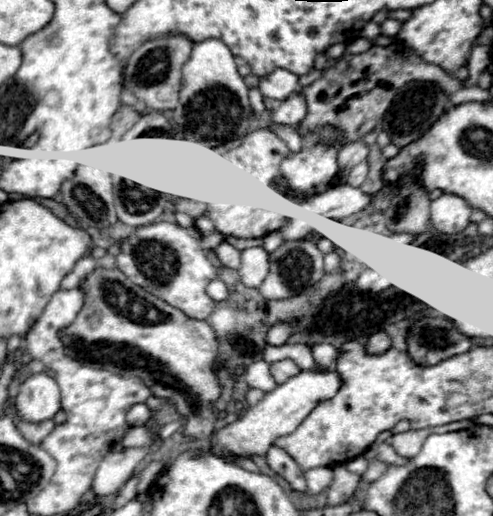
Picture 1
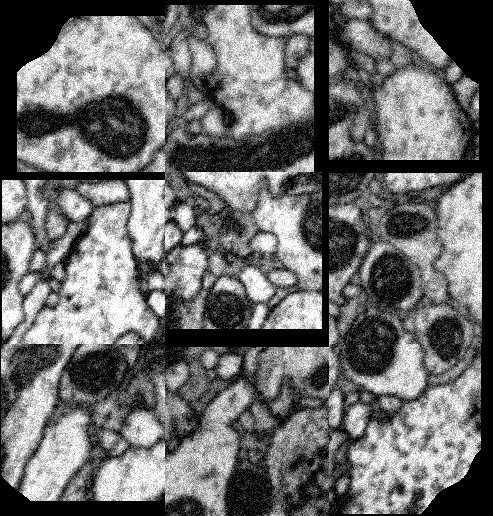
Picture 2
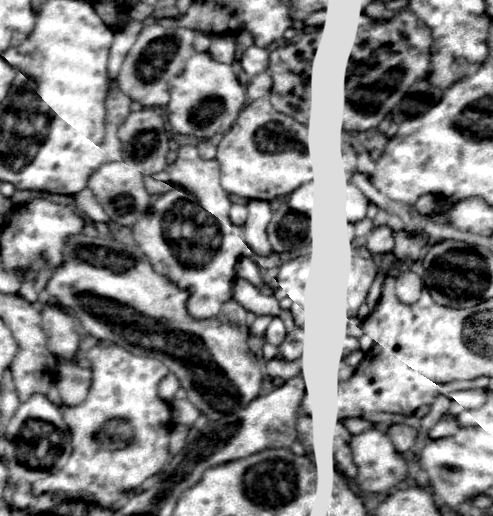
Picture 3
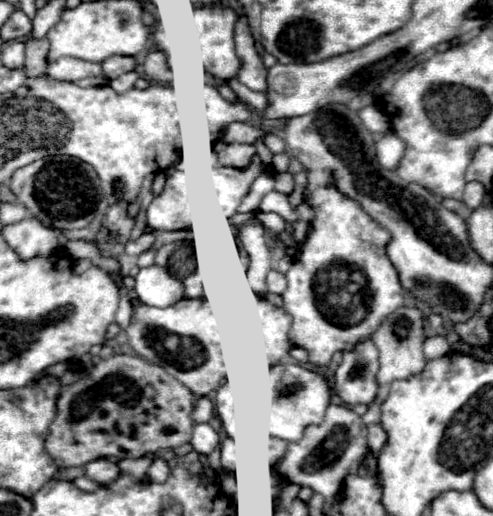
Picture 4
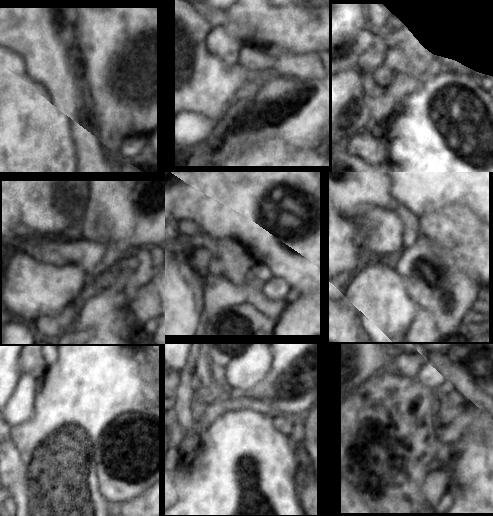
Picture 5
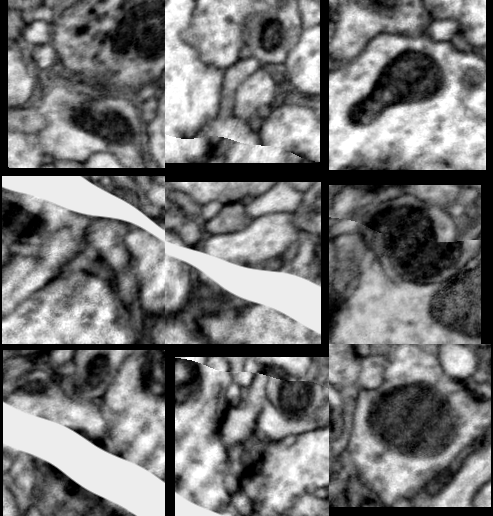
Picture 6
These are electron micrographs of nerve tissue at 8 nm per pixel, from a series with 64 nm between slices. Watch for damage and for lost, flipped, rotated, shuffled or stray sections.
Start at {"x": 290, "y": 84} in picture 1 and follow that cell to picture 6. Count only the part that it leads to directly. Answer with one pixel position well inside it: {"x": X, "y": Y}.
{"x": 36, "y": 34}

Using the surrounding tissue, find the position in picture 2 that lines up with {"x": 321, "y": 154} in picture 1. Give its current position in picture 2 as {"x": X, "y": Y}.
{"x": 289, "y": 417}

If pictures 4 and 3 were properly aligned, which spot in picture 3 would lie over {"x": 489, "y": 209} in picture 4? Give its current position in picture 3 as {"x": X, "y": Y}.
{"x": 60, "y": 345}

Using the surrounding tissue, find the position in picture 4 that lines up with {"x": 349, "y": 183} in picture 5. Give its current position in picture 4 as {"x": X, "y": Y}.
{"x": 393, "y": 336}

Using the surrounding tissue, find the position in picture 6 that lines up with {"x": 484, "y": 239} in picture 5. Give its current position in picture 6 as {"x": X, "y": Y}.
{"x": 212, "y": 0}

